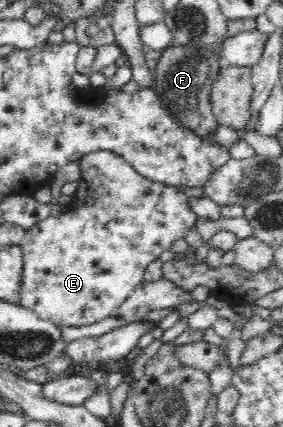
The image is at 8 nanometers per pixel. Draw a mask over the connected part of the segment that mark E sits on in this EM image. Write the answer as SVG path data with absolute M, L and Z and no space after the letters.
M98 150L86 154L82 159L80 166L79 186L74 193L74 201L69 204L67 210L57 218L51 215L33 226L31 230L27 231L23 242L20 244L22 248L22 278L21 278L21 294L20 306L29 308L39 315L43 320L50 320L57 326L85 326L88 324L95 324L104 318L107 318L118 306L121 306L127 300L127 297L141 284L145 278L145 268L153 260L157 260L159 255L168 248L178 238L183 238L188 229L196 226L198 216L187 206L188 196L175 189L174 186L169 186L165 183L153 182L151 179L143 177L125 160L123 157L115 154L110 150Z

